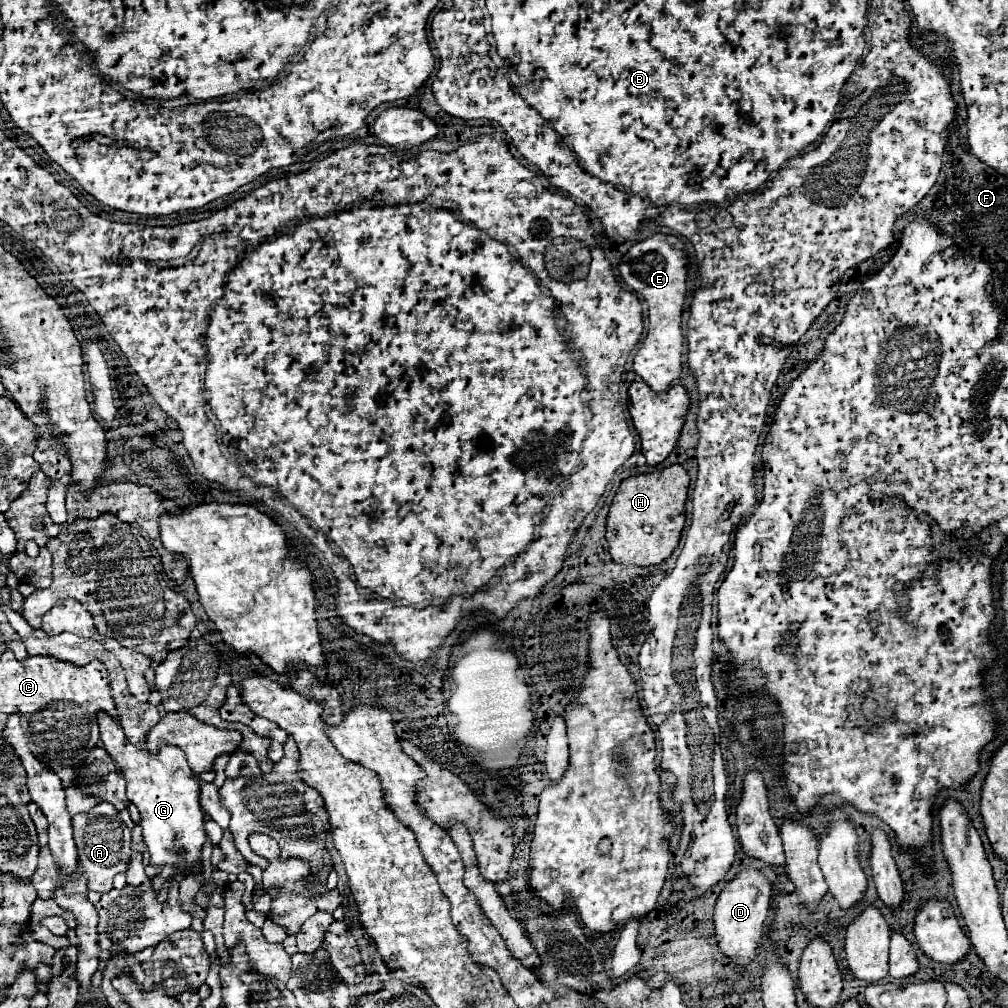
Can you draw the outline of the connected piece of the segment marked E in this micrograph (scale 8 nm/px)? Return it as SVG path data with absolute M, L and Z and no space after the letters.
M655 234L643 242L631 246L631 250L621 258L619 264L621 278L625 284L637 292L649 306L649 332L635 354L633 368L635 372L655 390L665 392L675 382L681 380L681 314L685 308L685 292L687 292L687 252L683 242L677 236Z

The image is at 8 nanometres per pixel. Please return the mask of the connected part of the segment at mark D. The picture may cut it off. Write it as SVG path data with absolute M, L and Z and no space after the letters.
M743 868L735 880L727 882L725 890L717 900L715 916L713 916L717 944L723 956L731 958L737 966L747 966L759 954L763 924L769 912L769 900L771 900L771 884L759 870L753 868Z

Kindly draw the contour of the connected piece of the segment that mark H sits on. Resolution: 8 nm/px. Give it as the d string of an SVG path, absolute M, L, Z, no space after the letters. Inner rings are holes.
M671 464L661 472L649 472L649 474L639 474L631 476L621 482L613 504L609 508L609 518L607 518L607 544L609 544L609 554L617 564L633 564L633 566L653 566L661 564L667 560L673 550L679 544L683 526L685 526L685 502L687 502L687 490L689 490L689 474L681 464ZM645 526L651 526L653 532L647 534Z

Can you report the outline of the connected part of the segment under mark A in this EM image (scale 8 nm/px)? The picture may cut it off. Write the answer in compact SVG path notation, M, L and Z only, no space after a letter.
M101 802L89 812L73 816L73 836L77 844L79 868L77 874L87 878L87 888L95 892L109 892L117 872L127 872L131 858L131 830L123 824L117 808L109 802Z

